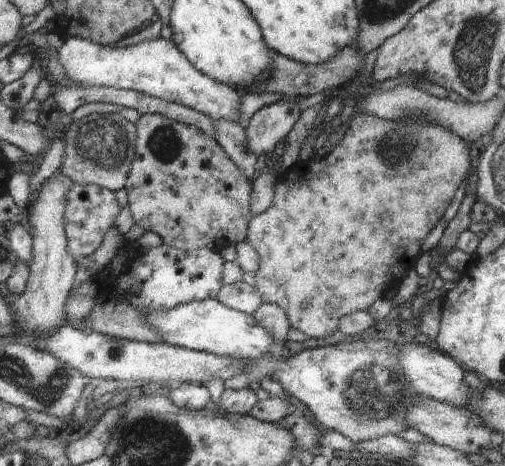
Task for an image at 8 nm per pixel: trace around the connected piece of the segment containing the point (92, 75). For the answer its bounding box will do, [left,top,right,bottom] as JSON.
[58,36,247,128]

